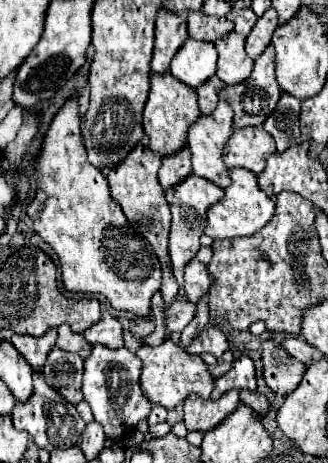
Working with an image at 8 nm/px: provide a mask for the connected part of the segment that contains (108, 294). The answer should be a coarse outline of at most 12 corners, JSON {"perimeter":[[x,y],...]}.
{"perimeter":[[55,115],[27,215],[63,287],[149,317],[161,263]]}

